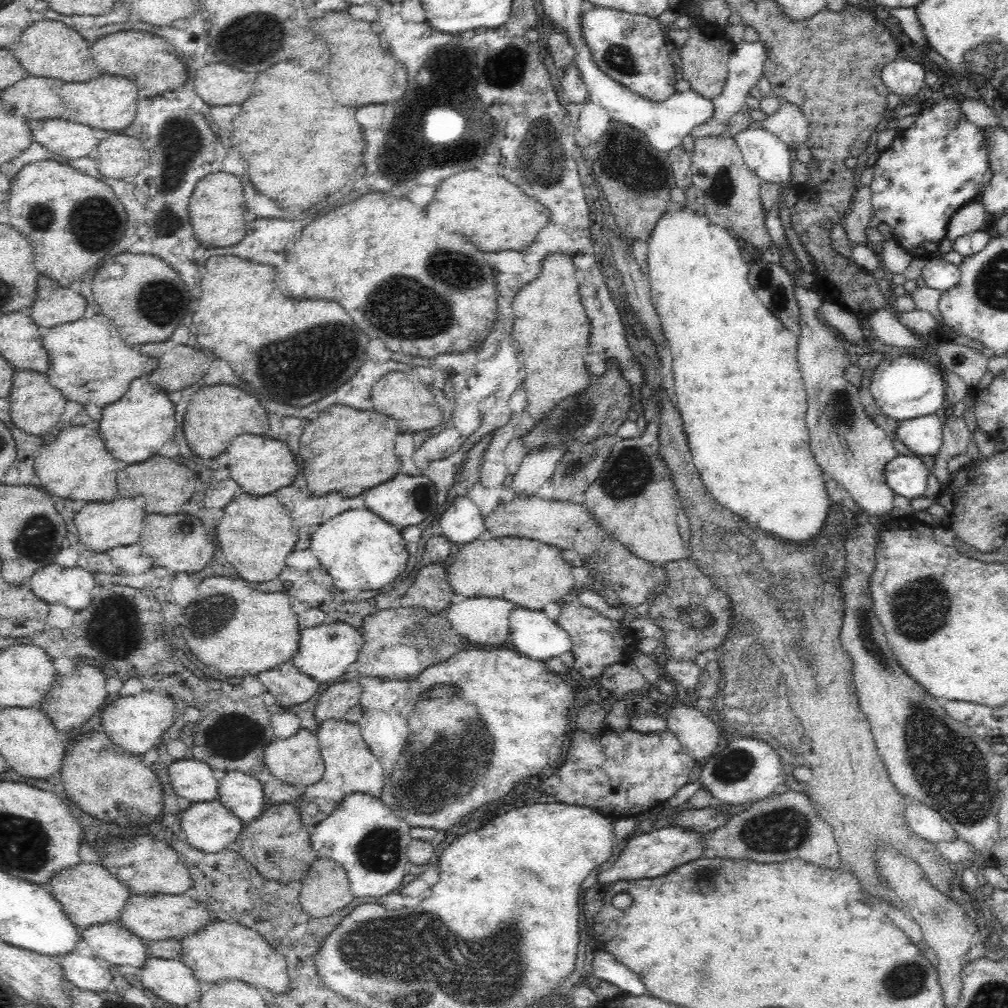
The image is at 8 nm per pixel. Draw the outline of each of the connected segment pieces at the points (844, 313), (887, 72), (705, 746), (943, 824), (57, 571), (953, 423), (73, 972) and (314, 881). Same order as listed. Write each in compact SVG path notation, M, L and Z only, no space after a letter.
M824 302L819 310L819 316L823 317L829 326L842 332L845 340L856 343L862 338L863 326L861 321L849 310L834 302Z
M898 58L882 70L882 83L888 92L907 100L920 92L924 85L924 71L922 64L916 63L912 58Z
M701 704L672 706L666 719L668 730L676 735L684 754L695 761L710 758L718 750L718 728L712 724Z
M916 799L909 800L905 819L912 832L931 843L960 839L955 828L940 813Z
M56 563L36 571L28 586L38 599L51 604L64 604L73 611L90 606L90 592L96 586L93 573L78 566L64 568Z
M952 415L946 418L943 425L943 442L936 456L936 464L932 467L932 473L943 487L948 482L949 471L947 463L952 456L965 454L970 442L973 442L973 434L963 417Z
M74 951L57 960L63 966L68 983L80 990L95 993L114 991L112 974L109 969L99 965L96 959Z
M317 858L309 872L297 889L300 905L313 918L336 915L355 899L348 874L338 862Z

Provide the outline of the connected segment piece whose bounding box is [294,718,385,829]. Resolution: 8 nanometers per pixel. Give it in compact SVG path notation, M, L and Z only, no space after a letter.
M328 719L318 725L315 732L325 762L325 773L320 782L309 786L301 796L294 801L300 813L303 826L311 829L322 822L336 810L337 806L349 794L362 793L380 798L385 776L378 759L370 752L362 738L357 723L346 722L346 719Z

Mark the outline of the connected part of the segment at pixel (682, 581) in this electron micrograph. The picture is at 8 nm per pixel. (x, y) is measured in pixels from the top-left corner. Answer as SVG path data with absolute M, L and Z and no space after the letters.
M688 559L667 562L663 569L669 583L664 596L658 595L649 607L651 617L666 636L666 654L674 661L696 662L700 654L722 646L729 632L731 599Z

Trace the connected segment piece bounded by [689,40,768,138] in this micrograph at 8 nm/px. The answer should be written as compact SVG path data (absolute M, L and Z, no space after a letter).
M741 41L730 54L728 62L728 74L723 91L714 98L712 101L712 116L706 118L704 124L698 124L689 132L694 138L698 136L710 136L710 134L721 134L727 129L730 118L734 116L739 110L742 110L746 105L746 97L749 95L750 90L754 88L764 72L764 62L768 58L768 49L762 41L747 42Z

